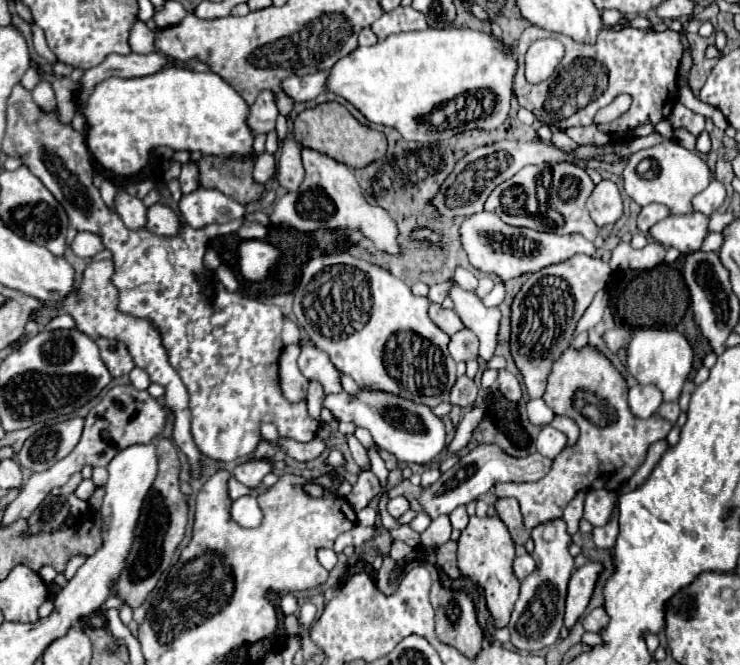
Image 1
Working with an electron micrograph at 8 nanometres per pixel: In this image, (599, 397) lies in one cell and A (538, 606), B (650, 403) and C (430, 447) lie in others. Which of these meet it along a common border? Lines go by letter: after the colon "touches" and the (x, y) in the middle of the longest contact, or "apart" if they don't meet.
A: touches (546, 522)
B: touches (632, 411)
C: apart

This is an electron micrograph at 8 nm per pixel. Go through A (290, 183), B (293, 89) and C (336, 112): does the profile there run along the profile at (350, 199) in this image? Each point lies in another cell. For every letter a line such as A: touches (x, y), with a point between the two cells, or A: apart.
A: touches (304, 170)
B: apart
C: touches (328, 156)

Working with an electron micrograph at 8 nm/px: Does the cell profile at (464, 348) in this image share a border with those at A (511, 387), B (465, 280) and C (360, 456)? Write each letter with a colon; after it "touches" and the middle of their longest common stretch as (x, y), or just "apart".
A: apart
B: apart
C: apart

